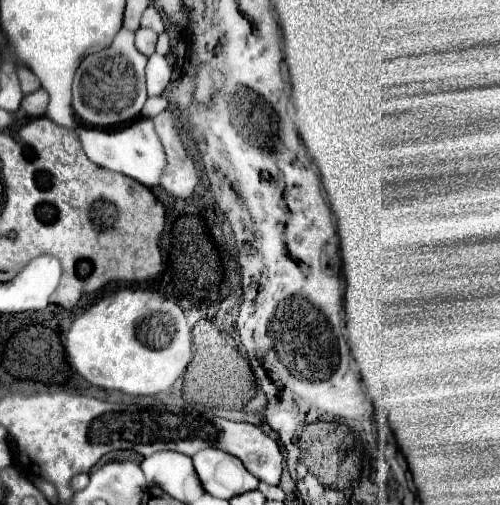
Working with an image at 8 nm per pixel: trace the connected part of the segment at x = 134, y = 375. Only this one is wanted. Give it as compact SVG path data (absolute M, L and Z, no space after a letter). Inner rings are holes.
M121 288L75 318L67 332L69 364L91 384L133 396L169 390L193 358L193 336L183 310L155 290Z

